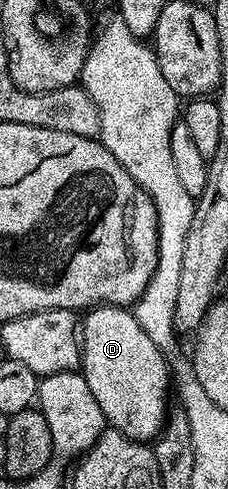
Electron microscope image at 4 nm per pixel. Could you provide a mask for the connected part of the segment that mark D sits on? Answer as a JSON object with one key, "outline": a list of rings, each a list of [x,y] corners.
{"outline":[[[100,305],[90,308],[81,323],[81,374],[93,389],[104,420],[125,437],[151,441],[163,430],[169,414],[169,363],[149,341],[128,308]]]}

